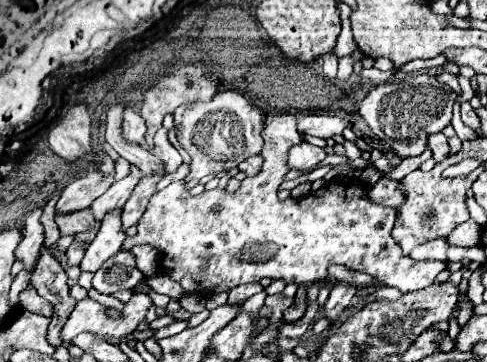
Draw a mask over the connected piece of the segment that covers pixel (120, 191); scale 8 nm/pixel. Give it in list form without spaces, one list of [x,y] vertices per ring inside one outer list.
[[[132,167],[132,171],[130,171],[128,177],[124,177],[122,181],[116,181],[104,195],[100,195],[100,197],[90,205],[96,221],[102,221],[110,211],[124,207],[124,203],[126,203],[126,199],[130,197],[132,189],[134,189],[136,183],[140,181],[140,175],[142,175],[142,173],[138,171],[138,167]]]

